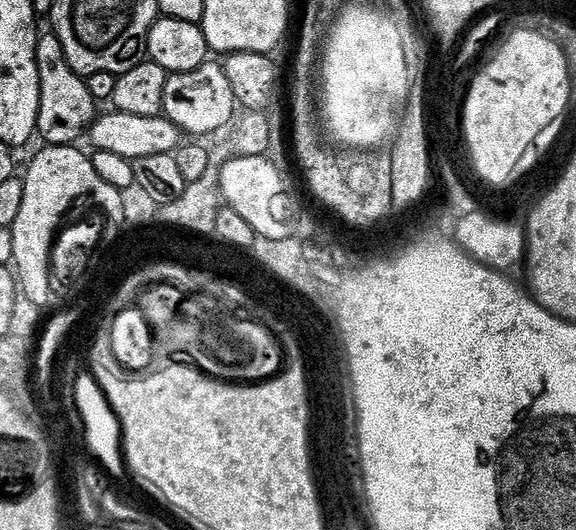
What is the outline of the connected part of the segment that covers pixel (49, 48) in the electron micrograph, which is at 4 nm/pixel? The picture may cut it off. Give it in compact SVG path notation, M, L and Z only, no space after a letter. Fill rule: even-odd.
M48 30L48 33L41 35L36 41L36 61L38 62L38 82L40 83L40 109L38 110L38 122L36 123L36 131L38 133L39 139L44 139L43 143L48 146L55 146L58 144L67 144L69 146L75 145L77 143L76 139L80 135L87 133L91 129L94 121L98 116L98 103L90 96L89 90L85 84L85 77L78 76L76 71L71 68L71 66L66 62L66 54L62 50L62 42L56 37L55 31Z

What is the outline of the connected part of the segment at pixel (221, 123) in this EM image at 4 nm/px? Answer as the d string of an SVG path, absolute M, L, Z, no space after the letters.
M209 62L198 66L196 70L189 72L171 73L166 82L166 90L162 94L162 106L164 107L163 115L170 122L174 122L174 126L178 126L181 133L190 135L192 138L204 138L200 136L208 136L211 132L216 132L219 128L224 128L232 120L232 111L237 111L238 105L230 90L230 82L226 82L226 74L223 67L219 63Z

